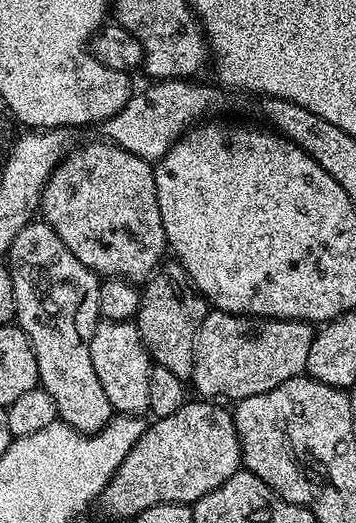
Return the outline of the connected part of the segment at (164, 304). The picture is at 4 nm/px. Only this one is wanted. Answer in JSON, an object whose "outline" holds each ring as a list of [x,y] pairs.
{"outline":[[[175,260],[169,262],[168,267],[165,265],[147,279],[134,321],[153,363],[174,372],[174,376],[188,380],[194,368],[196,337],[210,307],[204,295],[192,285],[180,263]]]}

